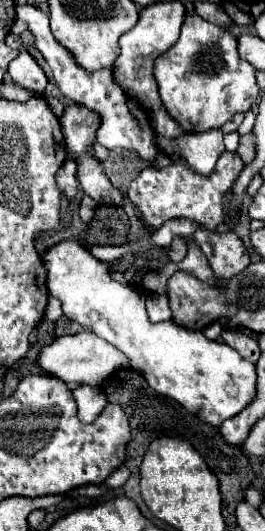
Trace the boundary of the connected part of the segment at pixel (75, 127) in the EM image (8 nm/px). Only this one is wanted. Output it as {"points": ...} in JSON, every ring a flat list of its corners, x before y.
{"points":[[72,104,64,108,60,118,66,148,76,156,76,160,88,154,88,148,94,144,94,134,100,126,100,116,92,110,82,110,82,106]]}

